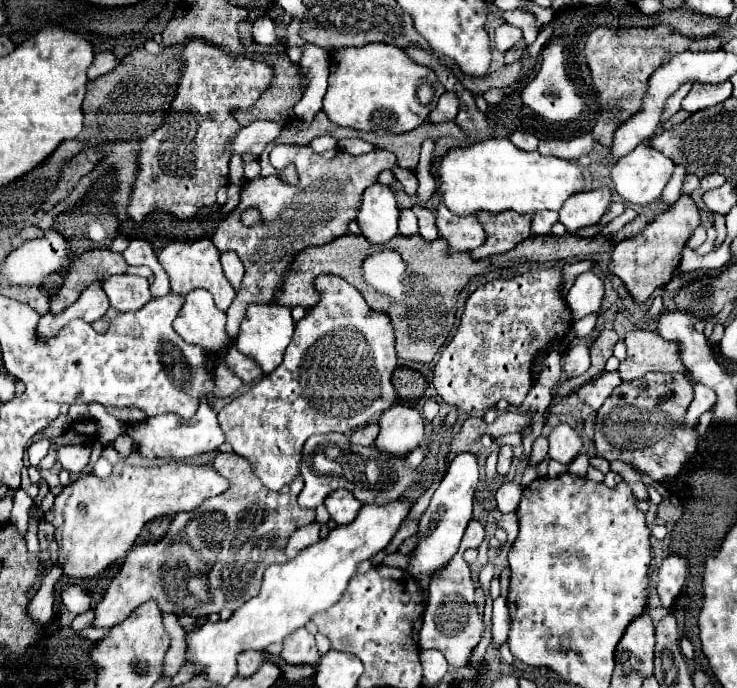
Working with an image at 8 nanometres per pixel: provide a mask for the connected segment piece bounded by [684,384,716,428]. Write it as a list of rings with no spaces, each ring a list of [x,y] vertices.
[[[694,384],[694,400],[692,400],[692,404],[690,404],[690,408],[688,408],[686,416],[684,416],[686,418],[684,426],[694,428],[698,418],[704,412],[708,412],[714,404],[716,404],[716,392],[712,392],[712,388],[708,388],[704,384]]]

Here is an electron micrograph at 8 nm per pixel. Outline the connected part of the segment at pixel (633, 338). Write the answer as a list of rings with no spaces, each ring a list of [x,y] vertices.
[[[632,330],[624,338],[628,356],[620,362],[620,376],[632,382],[648,372],[684,372],[680,348],[676,342],[666,342],[658,332]]]

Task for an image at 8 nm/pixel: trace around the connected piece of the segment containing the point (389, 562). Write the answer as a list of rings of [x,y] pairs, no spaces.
[[[394,552],[394,554],[388,554],[386,558],[384,558],[384,564],[386,566],[396,566],[396,568],[400,568],[400,570],[406,570],[408,568],[408,554],[404,556],[404,554],[398,554],[398,552]]]

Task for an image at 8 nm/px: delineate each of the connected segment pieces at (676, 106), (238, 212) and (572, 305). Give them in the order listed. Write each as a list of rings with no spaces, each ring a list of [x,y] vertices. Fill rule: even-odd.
[[[684,84],[684,86],[682,86],[682,90],[678,90],[678,92],[668,100],[668,106],[666,106],[666,108],[664,108],[664,112],[662,112],[660,124],[664,124],[672,114],[676,114],[676,112],[680,110],[680,102],[682,102],[682,98],[690,92],[690,88],[692,88],[690,84]]]
[[[276,144],[270,152],[270,162],[276,168],[276,174],[246,182],[242,204],[220,222],[216,234],[212,236],[212,242],[218,250],[238,252],[246,266],[242,290],[236,294],[232,306],[226,312],[226,330],[230,336],[238,334],[238,326],[250,304],[268,304],[276,292],[282,290],[284,274],[300,250],[328,244],[348,232],[348,224],[358,216],[364,190],[378,180],[382,170],[398,166],[396,156],[388,150],[374,150],[362,156],[354,156],[344,150],[316,154],[310,146],[300,148],[288,144]],[[288,166],[296,168],[300,178],[298,186],[290,186],[280,178],[280,172]],[[246,208],[258,208],[262,224],[244,226],[240,218]]]
[[[592,270],[580,274],[570,292],[566,294],[566,304],[572,312],[572,322],[578,322],[588,314],[598,312],[602,306],[602,296],[604,296],[602,280]]]

